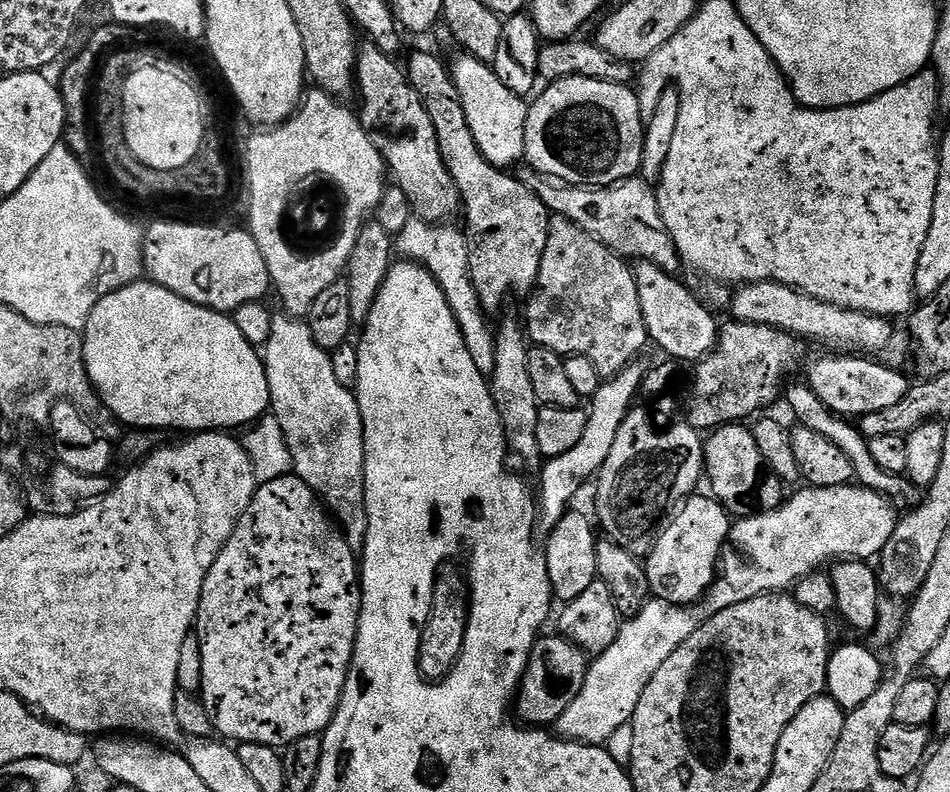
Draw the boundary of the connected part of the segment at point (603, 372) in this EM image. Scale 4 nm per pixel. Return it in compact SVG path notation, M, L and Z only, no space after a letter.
M552 216L548 225L546 254L538 282L527 297L526 331L533 345L554 350L562 357L585 356L594 362L601 378L617 376L626 365L633 363L644 347L649 347L648 327L642 318L642 302L638 302L638 286L634 282L633 265L625 257L611 252L598 238L586 234L574 222Z

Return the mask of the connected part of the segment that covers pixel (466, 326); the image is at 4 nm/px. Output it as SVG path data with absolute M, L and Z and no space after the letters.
M413 218L406 222L406 226L395 237L394 252L405 261L421 264L436 279L438 286L442 286L442 294L446 294L446 302L450 302L450 310L454 310L454 318L462 330L462 336L466 338L470 358L474 358L474 366L478 366L483 376L491 377L496 349L494 328L493 325L488 325L489 317L480 305L470 278L468 237L459 227L456 229L451 228L452 226L448 222L427 224L424 220Z

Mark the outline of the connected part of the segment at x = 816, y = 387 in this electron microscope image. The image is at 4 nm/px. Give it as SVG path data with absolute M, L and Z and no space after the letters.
M852 354L836 355L840 356L828 356L825 360L814 361L812 365L809 363L806 376L806 383L812 387L814 394L818 394L818 398L822 398L831 412L845 418L859 418L874 414L874 410L887 410L889 406L902 402L910 380L896 372L900 370L872 358L855 360Z

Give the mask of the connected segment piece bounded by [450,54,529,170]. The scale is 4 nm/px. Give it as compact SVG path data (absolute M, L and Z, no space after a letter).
M460 54L456 65L451 65L452 80L456 83L458 94L462 98L462 106L466 110L466 122L470 122L470 130L478 142L478 150L496 168L501 170L515 169L516 163L524 160L524 147L526 146L526 118L528 117L529 105L525 97L514 94L514 90L506 90L498 78L498 74L485 61L474 58L467 54Z

